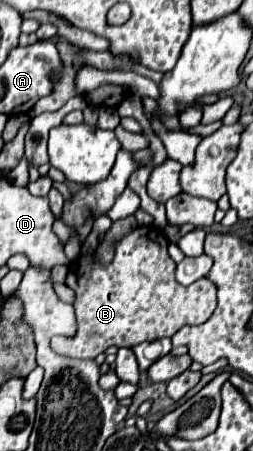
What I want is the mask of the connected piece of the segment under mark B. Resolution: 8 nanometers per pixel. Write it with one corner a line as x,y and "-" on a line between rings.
138,226
114,246
114,258
110,264
100,264
94,254
82,254
72,262
66,274
66,284
74,290
74,308
78,316
78,332
74,338
62,340
62,354
70,358
96,358
110,346
134,346
144,340
160,340
176,334
182,326
204,324
216,310
216,286
208,278
200,278
190,286
182,286
174,278
176,264
168,256
166,234
156,226

